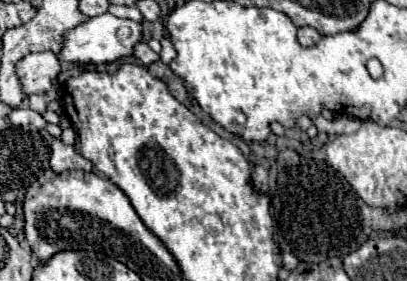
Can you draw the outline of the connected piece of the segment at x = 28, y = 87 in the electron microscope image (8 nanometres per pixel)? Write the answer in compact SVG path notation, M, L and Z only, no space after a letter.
M30 53L22 57L16 65L16 75L22 83L24 95L46 93L50 89L50 81L60 73L58 57L48 53Z

